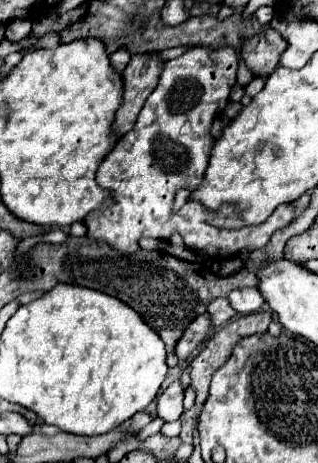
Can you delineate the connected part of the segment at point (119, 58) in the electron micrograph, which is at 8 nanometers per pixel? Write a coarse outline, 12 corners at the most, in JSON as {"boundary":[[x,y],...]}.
{"boundary":[[126,49],[110,55],[113,68],[122,73],[131,55]]}

